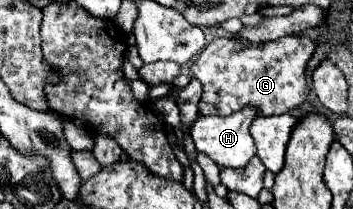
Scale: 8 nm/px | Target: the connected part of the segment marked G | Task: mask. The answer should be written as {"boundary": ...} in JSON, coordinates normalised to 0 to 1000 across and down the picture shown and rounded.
{"boundary":[[[819,172],[751,211],[683,211],[649,182],[603,191],[541,306],[547,373],[575,402],[564,545],[649,555],[694,507],[722,507],[728,555],[768,555],[847,517],[875,459],[864,344],[892,220],[870,172]]]}

